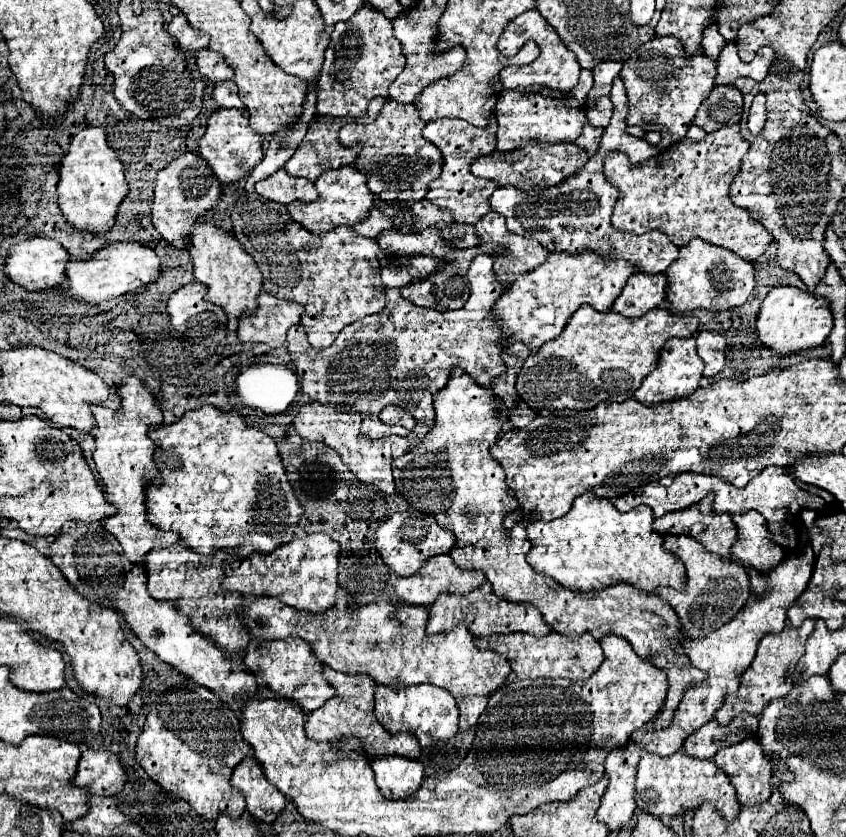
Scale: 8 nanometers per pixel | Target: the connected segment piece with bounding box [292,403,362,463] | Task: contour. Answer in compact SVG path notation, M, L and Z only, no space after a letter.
M320 403L302 405L292 421L300 437L326 443L346 463L350 463L350 455L358 453L360 423L360 415L350 415L342 407L326 407Z

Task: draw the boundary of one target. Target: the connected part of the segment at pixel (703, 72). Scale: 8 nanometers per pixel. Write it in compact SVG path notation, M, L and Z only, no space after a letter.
M670 35L654 37L652 41L638 47L638 51L634 51L628 61L624 61L620 77L626 85L630 103L626 123L640 125L644 131L660 133L662 139L658 143L658 149L666 151L668 147L684 139L700 103L714 89L716 61L704 53L686 57L680 41Z

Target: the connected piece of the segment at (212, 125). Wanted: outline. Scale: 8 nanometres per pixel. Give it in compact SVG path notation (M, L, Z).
M224 107L216 109L208 119L208 127L200 143L200 155L210 163L212 171L222 183L234 183L242 179L246 171L258 165L264 159L264 149L262 149L260 135L248 123L248 111L224 109Z

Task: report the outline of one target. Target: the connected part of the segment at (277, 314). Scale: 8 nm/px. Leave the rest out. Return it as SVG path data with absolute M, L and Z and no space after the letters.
M260 293L258 309L252 317L246 317L238 325L238 339L250 343L266 343L270 349L278 349L286 343L286 333L292 325L300 323L304 307L294 301L282 301L268 293Z

